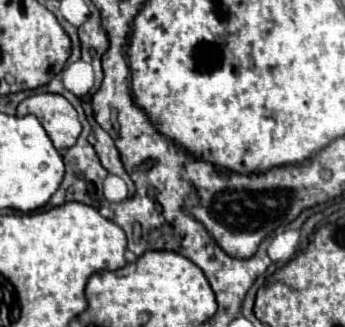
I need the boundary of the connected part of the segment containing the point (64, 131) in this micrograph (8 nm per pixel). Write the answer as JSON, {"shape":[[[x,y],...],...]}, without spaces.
{"shape":[[[34,94],[20,102],[18,116],[36,116],[38,122],[44,126],[48,136],[52,138],[58,150],[74,146],[76,138],[80,136],[80,122],[74,106],[60,94]]]}

